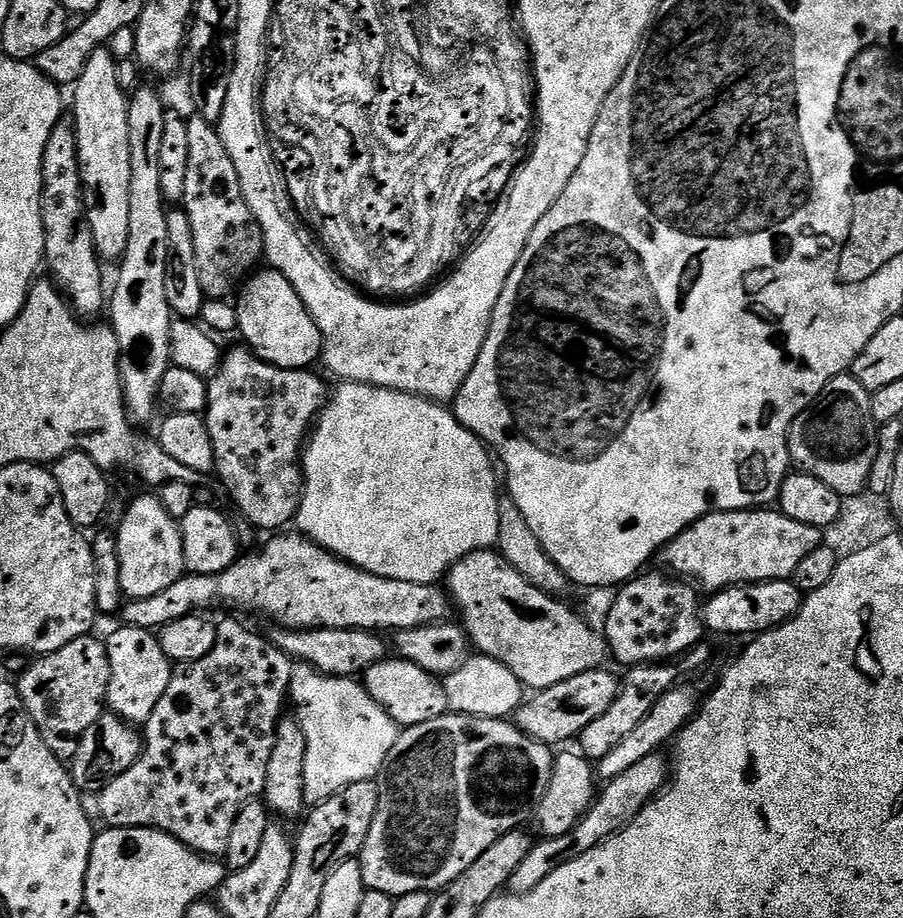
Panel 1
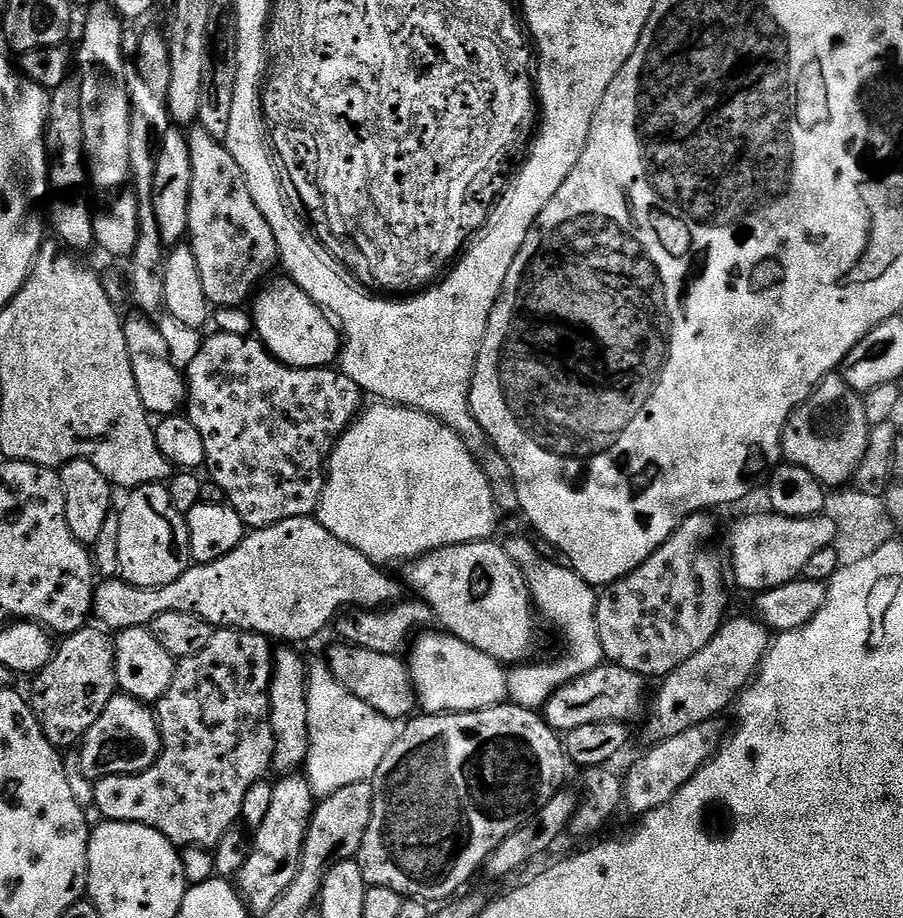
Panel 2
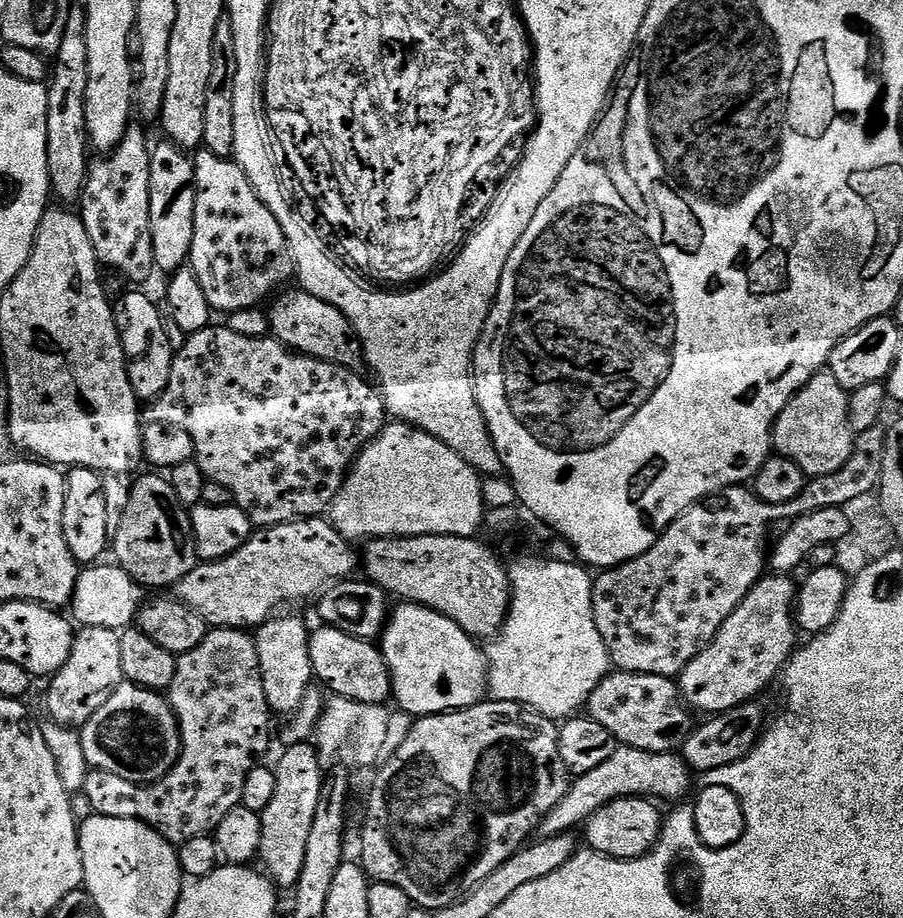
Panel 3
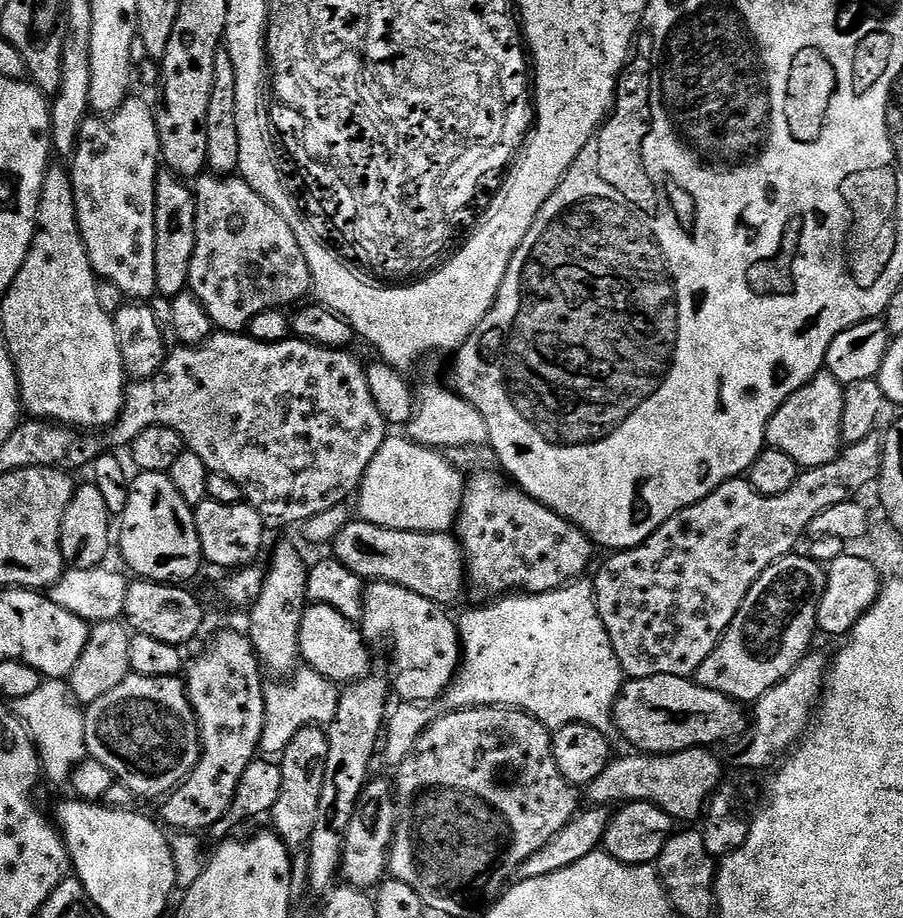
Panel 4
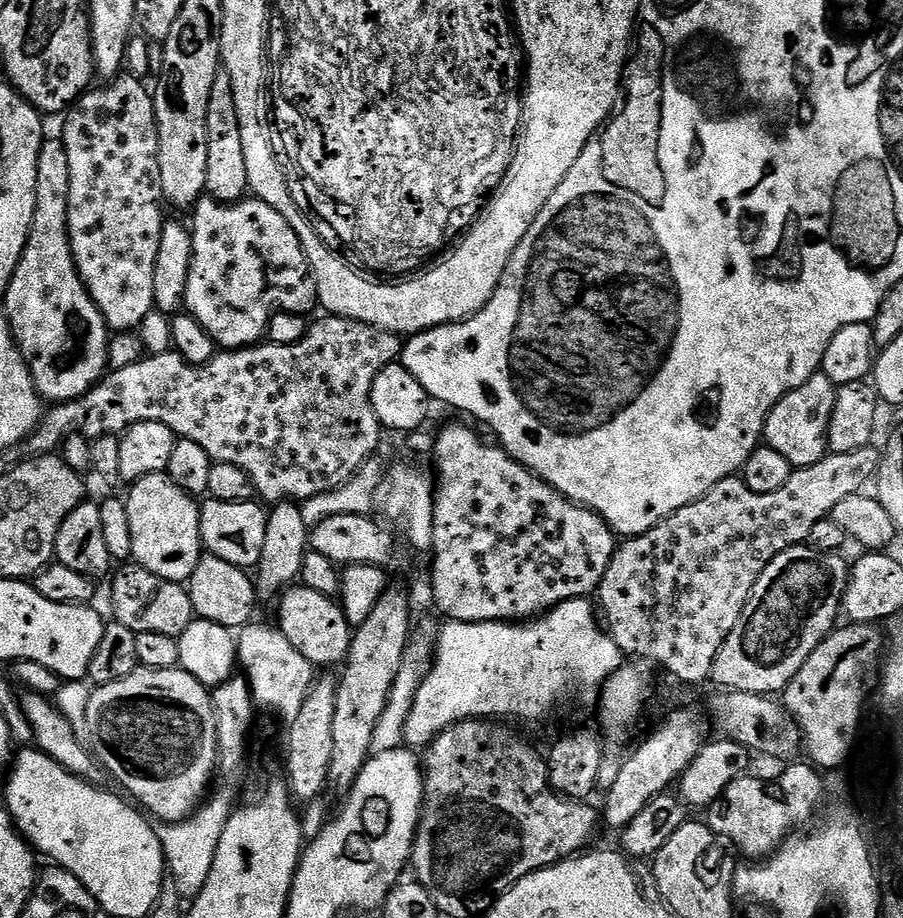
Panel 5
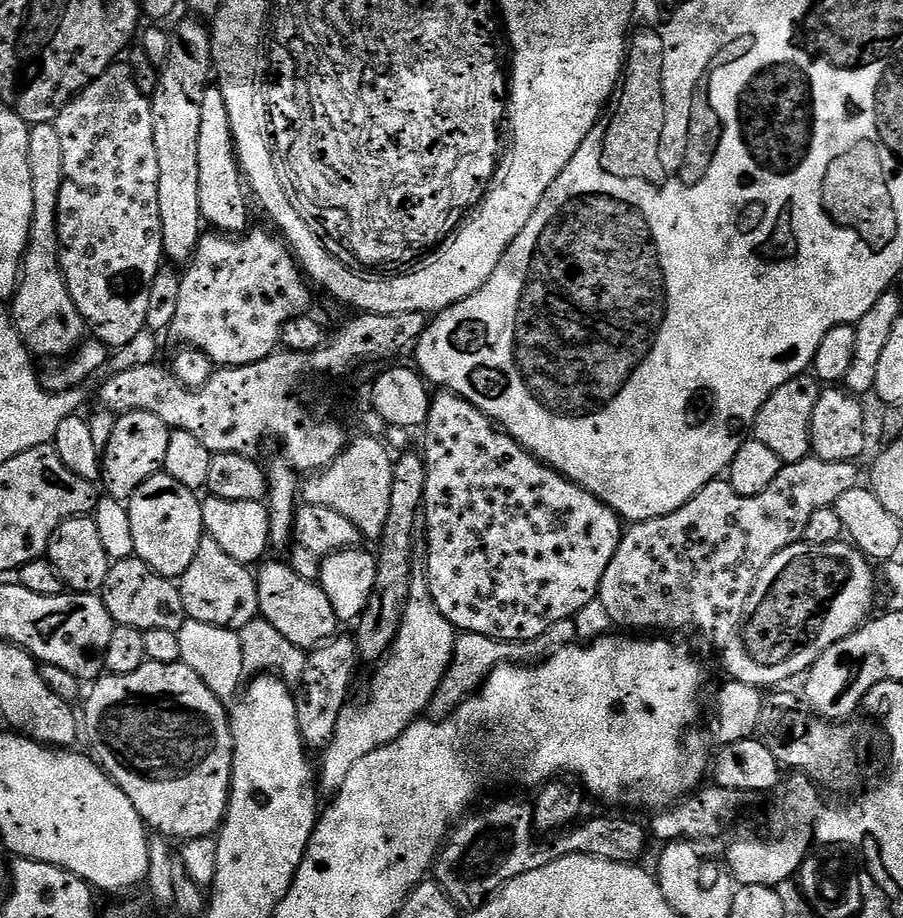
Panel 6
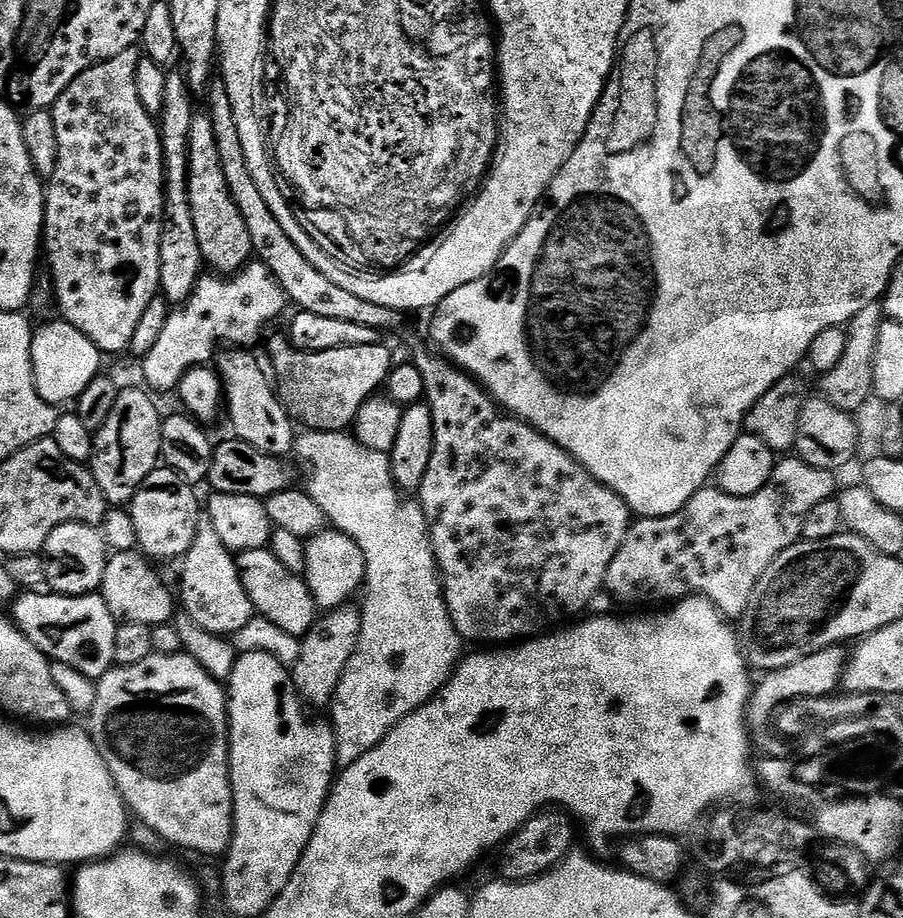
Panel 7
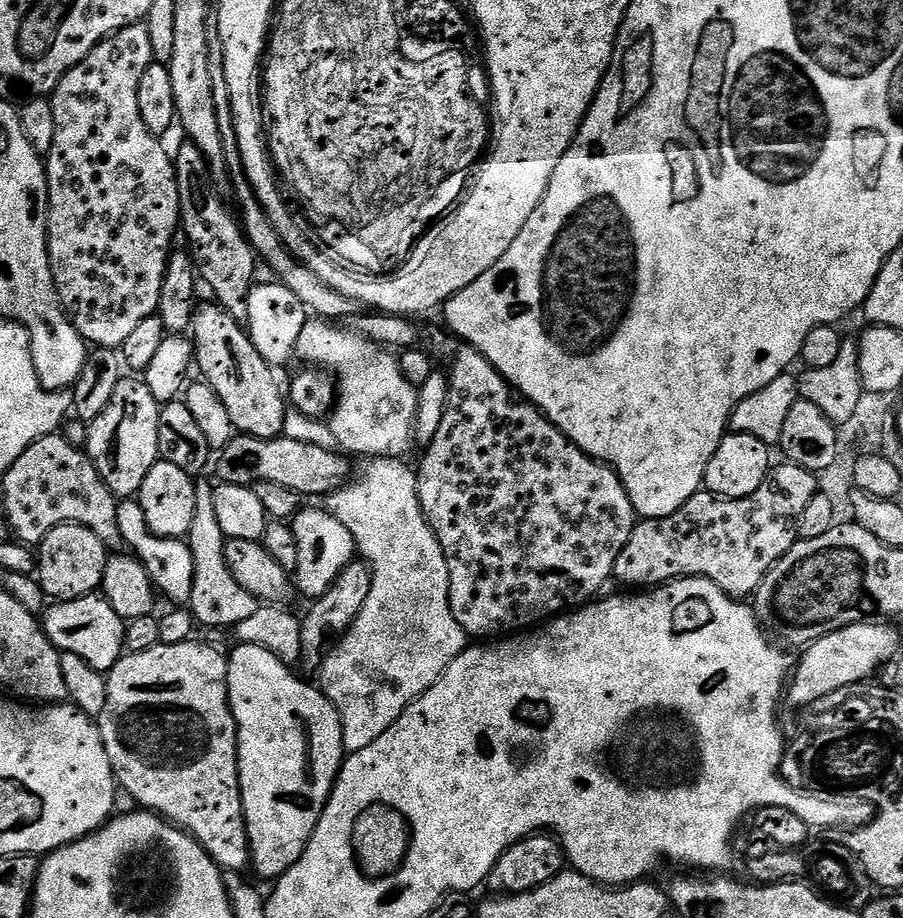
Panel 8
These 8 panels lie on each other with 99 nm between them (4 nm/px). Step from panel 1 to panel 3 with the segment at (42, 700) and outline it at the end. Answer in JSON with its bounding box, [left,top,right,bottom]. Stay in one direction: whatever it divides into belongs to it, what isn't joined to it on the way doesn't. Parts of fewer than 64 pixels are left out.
[44,628,125,729]

